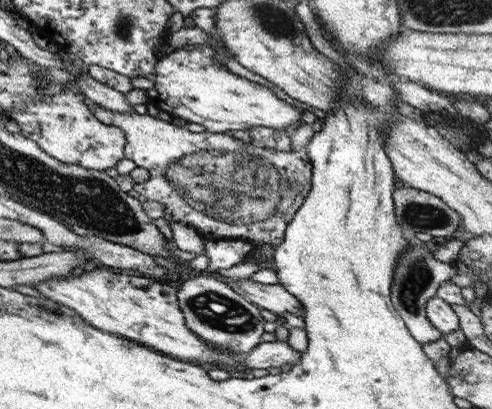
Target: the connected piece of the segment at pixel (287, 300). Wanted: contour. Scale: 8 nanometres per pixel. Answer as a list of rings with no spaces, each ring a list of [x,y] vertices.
[[[216,270],[213,271],[213,277],[230,285],[232,291],[244,295],[250,303],[259,306],[262,310],[280,315],[286,311],[303,315],[302,303],[292,293],[288,293],[282,284],[262,284],[250,278],[230,280]]]

